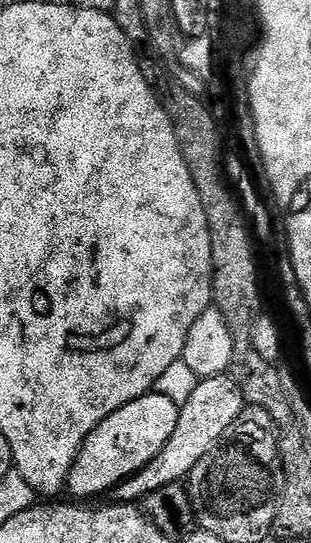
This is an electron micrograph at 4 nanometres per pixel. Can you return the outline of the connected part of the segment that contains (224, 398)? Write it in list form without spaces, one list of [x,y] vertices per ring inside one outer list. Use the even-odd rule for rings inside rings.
[[[228,373],[200,379],[189,401],[179,408],[171,440],[167,440],[167,444],[159,452],[159,456],[155,456],[155,460],[151,460],[139,472],[124,478],[118,484],[115,488],[116,501],[121,504],[137,504],[140,503],[140,498],[141,501],[148,499],[149,495],[166,490],[168,486],[184,483],[192,475],[195,464],[199,464],[199,460],[203,460],[207,452],[218,449],[231,424],[239,420],[246,405],[243,388],[239,388],[237,381]]]

